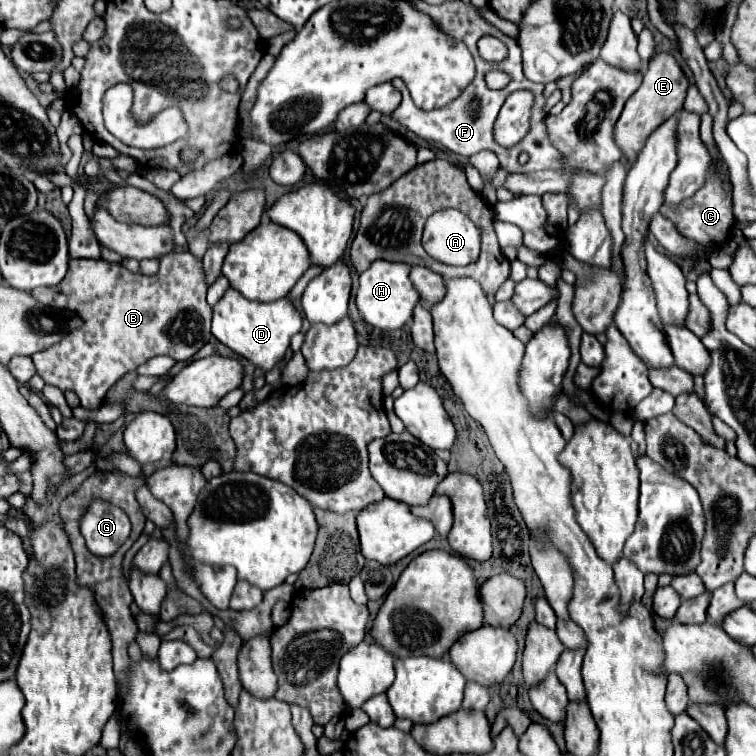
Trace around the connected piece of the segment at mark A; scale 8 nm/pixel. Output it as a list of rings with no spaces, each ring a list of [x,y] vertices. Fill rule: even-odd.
[[[459,210],[435,212],[423,232],[423,248],[427,254],[449,266],[467,266],[477,260],[481,232]]]

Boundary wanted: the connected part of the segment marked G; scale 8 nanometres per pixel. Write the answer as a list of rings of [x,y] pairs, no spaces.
[[[93,498],[79,520],[79,530],[95,556],[111,556],[129,538],[131,522],[119,506]]]

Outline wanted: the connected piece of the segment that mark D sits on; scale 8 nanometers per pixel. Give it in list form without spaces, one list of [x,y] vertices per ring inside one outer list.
[[[227,288],[219,302],[213,306],[213,336],[229,346],[235,354],[251,360],[257,368],[269,372],[287,352],[293,334],[301,332],[301,312],[289,298],[275,302],[249,302],[235,288]]]

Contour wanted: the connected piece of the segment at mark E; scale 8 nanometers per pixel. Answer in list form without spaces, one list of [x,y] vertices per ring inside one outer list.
[[[669,52],[655,54],[647,62],[647,66],[643,68],[643,84],[627,100],[627,104],[625,104],[623,112],[621,112],[621,118],[617,120],[617,126],[615,126],[615,142],[619,142],[619,148],[625,154],[627,162],[635,160],[635,156],[643,148],[647,136],[657,126],[661,126],[667,118],[671,118],[673,114],[677,114],[683,108],[683,100],[687,96],[687,88],[689,88],[689,80],[683,74],[683,70],[677,64],[677,60]]]

